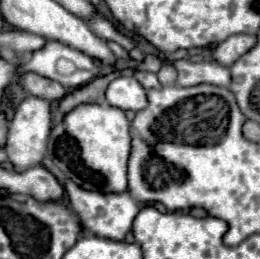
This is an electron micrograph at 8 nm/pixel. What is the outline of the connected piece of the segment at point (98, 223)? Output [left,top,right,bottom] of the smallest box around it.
[62,180,140,240]

